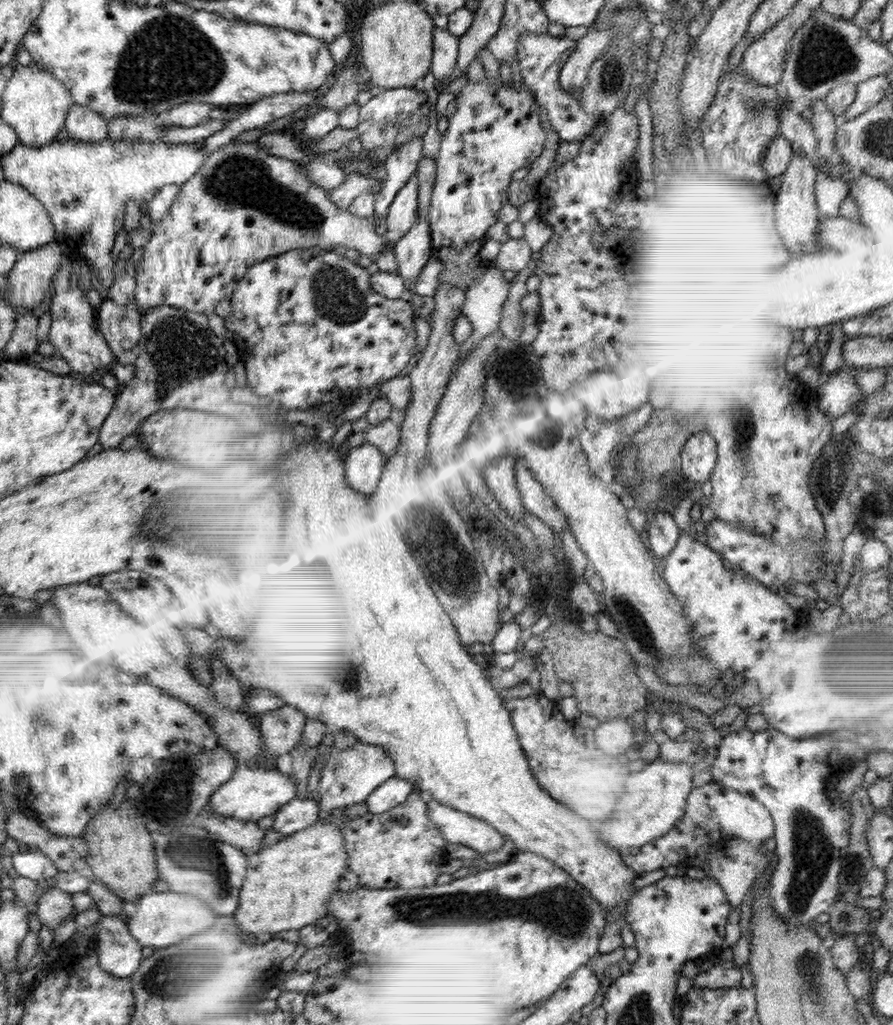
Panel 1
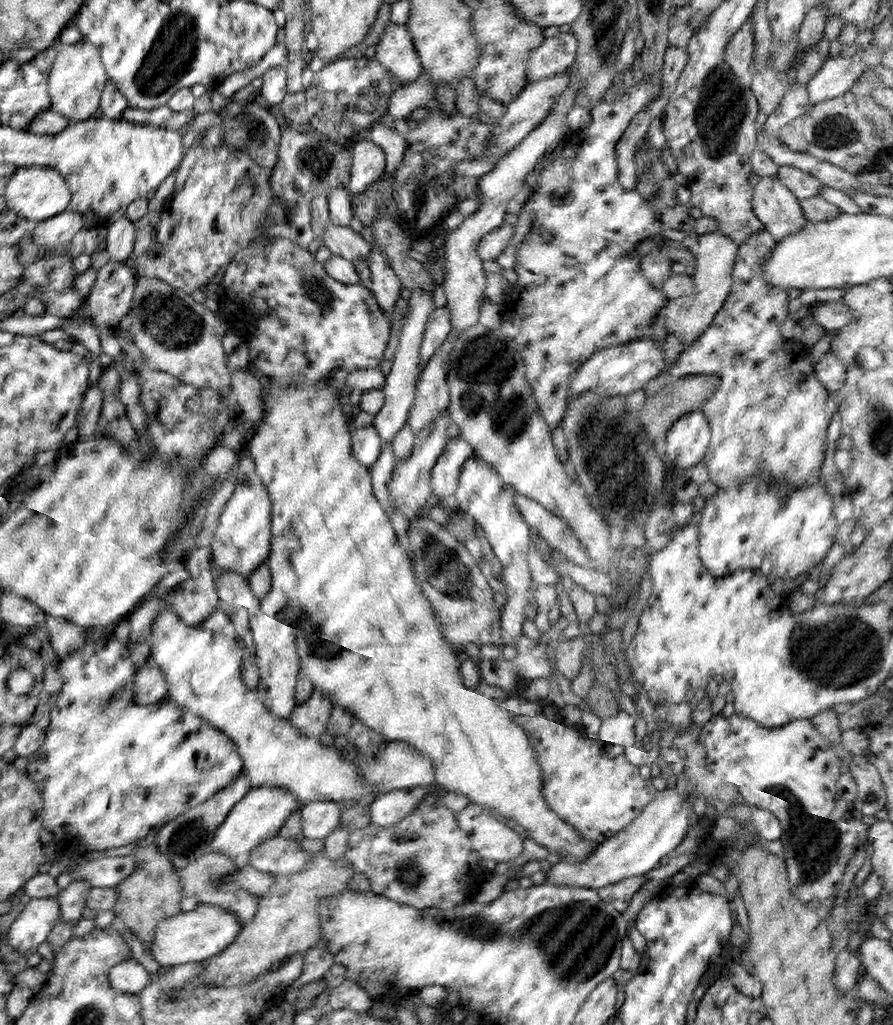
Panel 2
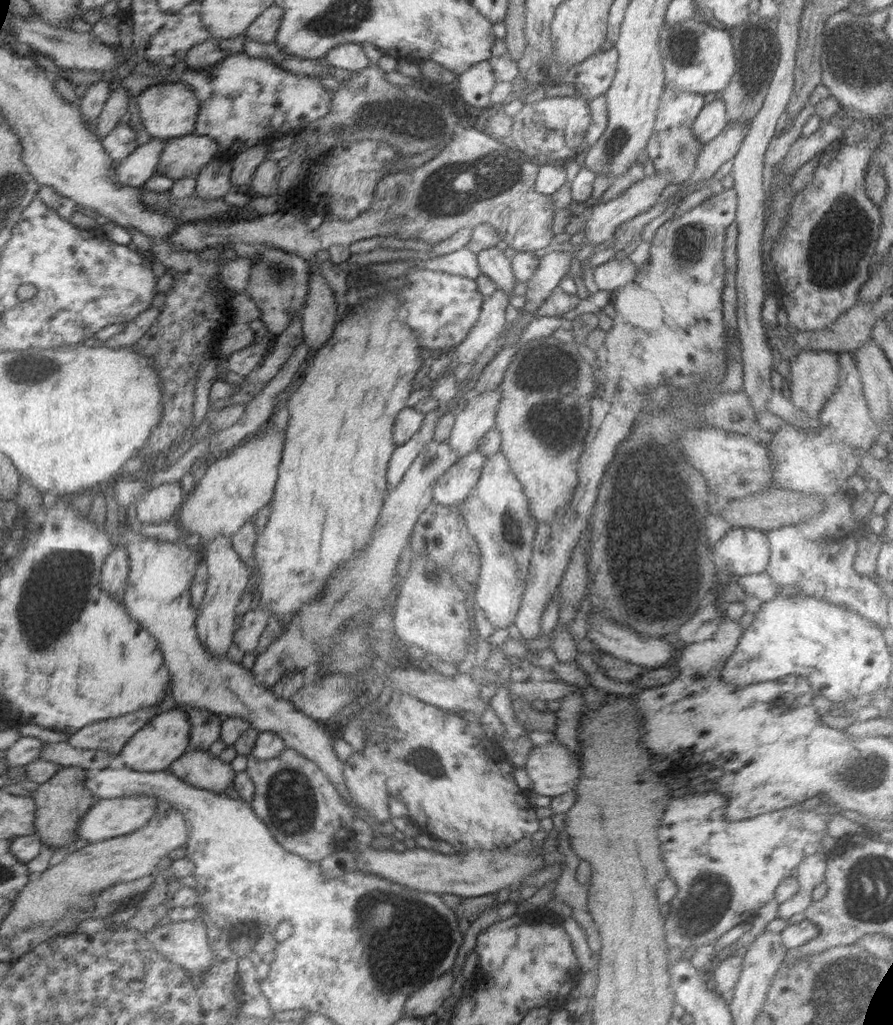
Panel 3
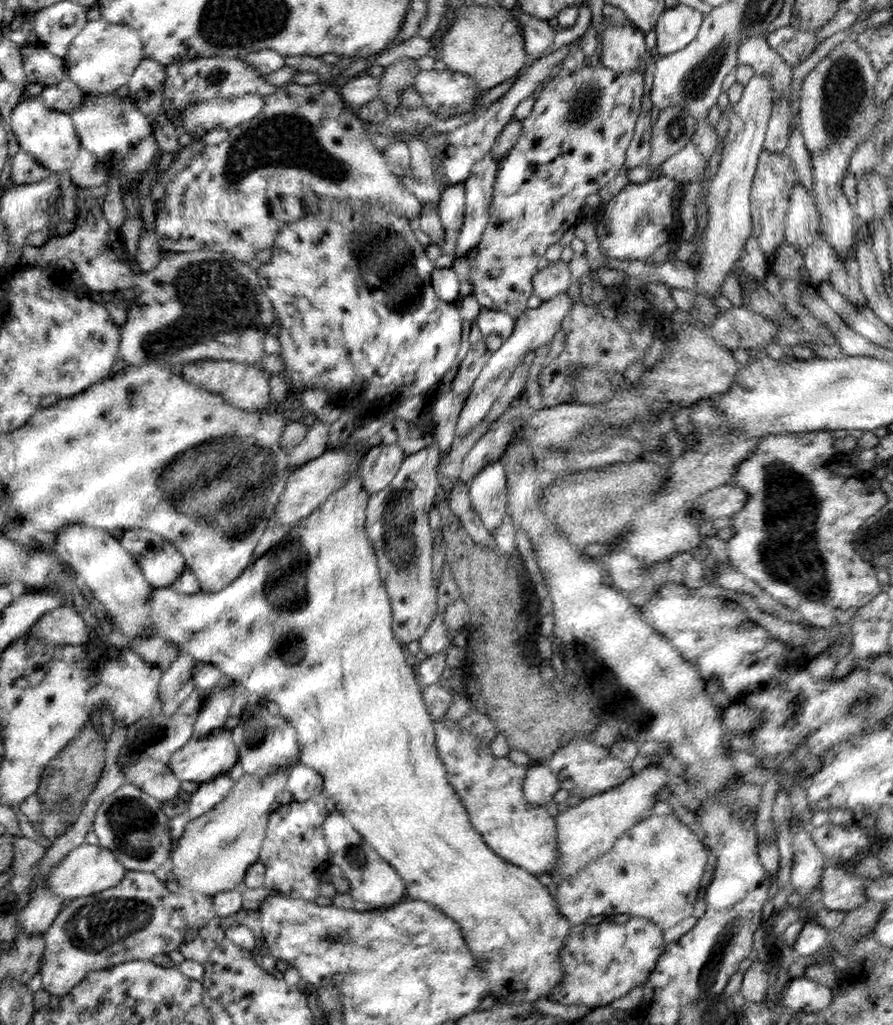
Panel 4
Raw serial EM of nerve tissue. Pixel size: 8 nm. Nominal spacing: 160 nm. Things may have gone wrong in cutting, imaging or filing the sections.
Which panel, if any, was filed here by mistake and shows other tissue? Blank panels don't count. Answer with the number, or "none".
none

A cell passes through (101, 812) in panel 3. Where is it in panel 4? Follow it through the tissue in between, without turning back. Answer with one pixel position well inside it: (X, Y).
(91, 868)

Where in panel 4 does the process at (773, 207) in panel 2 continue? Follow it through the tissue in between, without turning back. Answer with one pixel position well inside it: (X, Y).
(836, 103)

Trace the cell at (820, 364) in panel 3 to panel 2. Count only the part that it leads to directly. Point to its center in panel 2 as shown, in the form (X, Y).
(688, 317)

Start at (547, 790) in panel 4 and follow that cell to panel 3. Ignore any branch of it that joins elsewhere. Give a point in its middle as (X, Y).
(551, 769)

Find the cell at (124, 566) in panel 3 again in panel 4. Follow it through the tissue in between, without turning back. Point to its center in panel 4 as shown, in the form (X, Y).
(65, 626)

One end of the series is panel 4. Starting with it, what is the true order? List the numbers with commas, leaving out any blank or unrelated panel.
4, 1, 2, 3

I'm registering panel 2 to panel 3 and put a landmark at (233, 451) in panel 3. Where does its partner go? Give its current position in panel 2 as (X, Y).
(218, 516)

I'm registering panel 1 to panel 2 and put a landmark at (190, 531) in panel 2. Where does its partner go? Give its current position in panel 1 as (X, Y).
(176, 544)

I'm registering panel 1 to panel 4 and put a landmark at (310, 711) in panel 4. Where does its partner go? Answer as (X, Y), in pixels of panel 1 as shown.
(388, 729)

